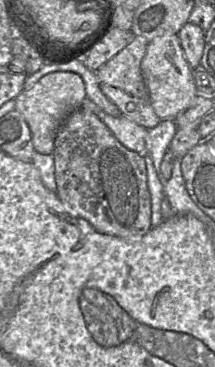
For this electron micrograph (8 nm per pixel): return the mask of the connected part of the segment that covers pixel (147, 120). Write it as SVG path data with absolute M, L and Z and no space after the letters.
M135 36L125 48L107 61L96 72L96 75L103 94L118 107L124 116L146 129L152 129L161 122L161 119L157 116L151 104L141 72L141 63L148 43L149 41L144 37Z

